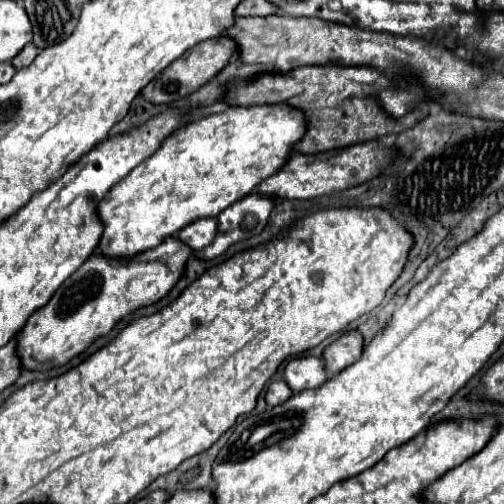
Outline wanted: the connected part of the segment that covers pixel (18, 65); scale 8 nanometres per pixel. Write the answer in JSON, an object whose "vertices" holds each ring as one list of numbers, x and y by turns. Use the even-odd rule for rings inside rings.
{"vertices":[[28,43,28,45,26,45,26,47,12,59,14,69,24,69,24,67,28,67,28,65,34,61,36,55,38,55,36,45,34,45,34,43]]}

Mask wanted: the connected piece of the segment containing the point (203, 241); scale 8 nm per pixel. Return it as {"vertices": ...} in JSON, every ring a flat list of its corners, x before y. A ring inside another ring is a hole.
{"vertices":[[206,217,206,221,194,221,194,225,186,225,182,233,178,233,180,241,184,241,188,247,194,251,204,249,214,241,214,233,218,233,218,219,216,217]]}

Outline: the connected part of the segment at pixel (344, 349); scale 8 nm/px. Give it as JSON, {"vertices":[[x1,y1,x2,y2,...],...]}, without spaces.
{"vertices":[[346,331,344,335,340,335,334,343,330,343,322,357,324,357,324,363,326,363,326,369,330,373,340,373,344,367,352,365,360,353,362,353,362,347,364,347,364,339,362,339,362,333,360,331]]}

